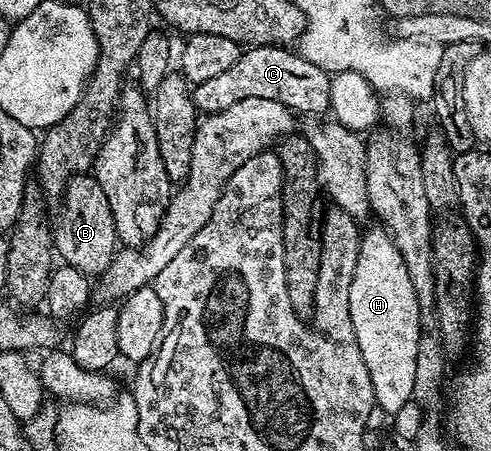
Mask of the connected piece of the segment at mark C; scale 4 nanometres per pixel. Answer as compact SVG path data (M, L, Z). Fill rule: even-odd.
M261 44L240 51L231 69L193 88L196 109L203 114L229 110L229 106L241 102L241 98L273 98L273 102L281 102L295 114L326 113L331 107L331 76L290 47Z

